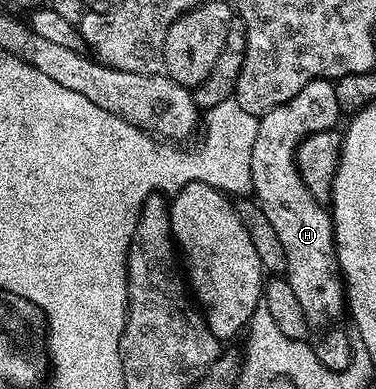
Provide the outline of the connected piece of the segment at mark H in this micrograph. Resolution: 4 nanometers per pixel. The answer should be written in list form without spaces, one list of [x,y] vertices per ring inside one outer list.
[[[315,78],[286,104],[259,115],[258,136],[254,136],[254,152],[250,156],[252,194],[286,252],[286,277],[290,288],[294,288],[294,296],[298,296],[298,304],[302,304],[312,350],[330,370],[345,370],[354,362],[354,346],[348,343],[348,334],[340,323],[340,317],[346,314],[344,280],[336,265],[331,215],[302,184],[296,163],[300,141],[319,130],[333,129],[339,118],[342,111],[338,108],[335,85],[327,78]]]

